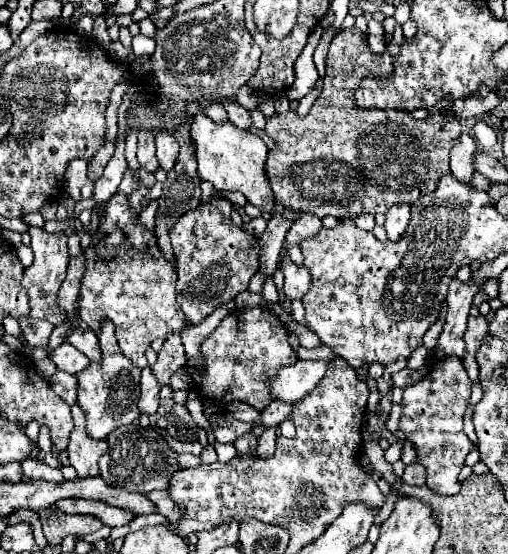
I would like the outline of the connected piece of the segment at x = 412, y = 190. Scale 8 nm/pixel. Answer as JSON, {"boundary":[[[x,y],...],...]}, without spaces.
{"boundary":[[[355,27],[353,29],[347,29],[347,31],[339,31],[331,45],[329,45],[329,53],[327,53],[327,73],[325,73],[325,87],[319,95],[319,99],[313,103],[311,111],[305,115],[305,117],[299,117],[297,113],[293,111],[285,111],[285,113],[279,113],[279,115],[273,115],[273,117],[267,117],[267,123],[265,123],[265,133],[275,141],[275,147],[267,153],[267,163],[265,163],[265,175],[269,179],[269,187],[273,189],[273,195],[275,199],[283,205],[283,207],[289,207],[297,213],[313,213],[317,215],[319,219],[327,217],[327,215],[333,215],[337,219],[355,219],[357,215],[361,213],[387,213],[393,205],[397,203],[415,203],[419,197],[427,195],[427,193],[433,193],[439,179],[443,175],[449,175],[449,151],[451,147],[455,145],[455,141],[459,139],[461,135],[461,125],[457,121],[457,117],[453,113],[433,113],[425,119],[415,119],[411,113],[405,113],[405,111],[389,111],[389,109],[363,109],[363,107],[357,107],[355,105],[355,87],[359,87],[361,79],[365,77],[371,77],[371,79],[387,79],[389,75],[393,73],[393,57],[389,53],[373,53],[369,51],[367,43],[365,43],[365,37],[361,31],[357,31]]]}

